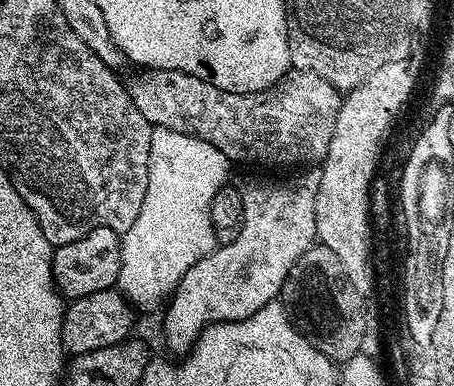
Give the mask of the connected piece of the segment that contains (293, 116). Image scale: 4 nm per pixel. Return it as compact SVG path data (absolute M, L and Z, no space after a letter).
M145 67L125 81L125 90L149 125L190 133L214 145L222 158L230 162L246 161L269 169L320 166L331 147L335 119L343 100L327 79L302 69L286 73L281 81L262 93L236 93L178 69Z

